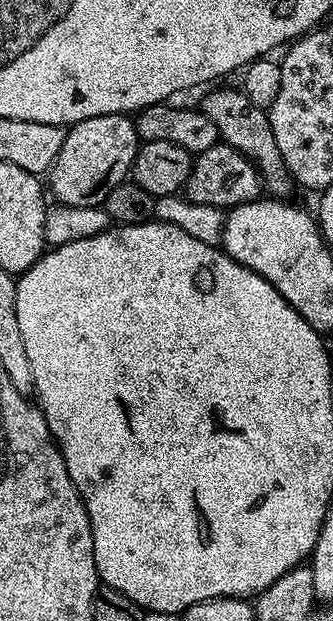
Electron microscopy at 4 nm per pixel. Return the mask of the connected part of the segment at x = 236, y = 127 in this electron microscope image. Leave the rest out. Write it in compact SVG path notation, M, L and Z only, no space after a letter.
M215 86L203 97L200 109L216 125L218 137L232 149L236 149L244 157L248 157L258 168L262 177L262 186L271 196L290 197L296 191L296 184L290 171L284 165L284 157L280 157L280 148L276 146L276 137L272 137L272 125L267 108L252 105L241 89Z

